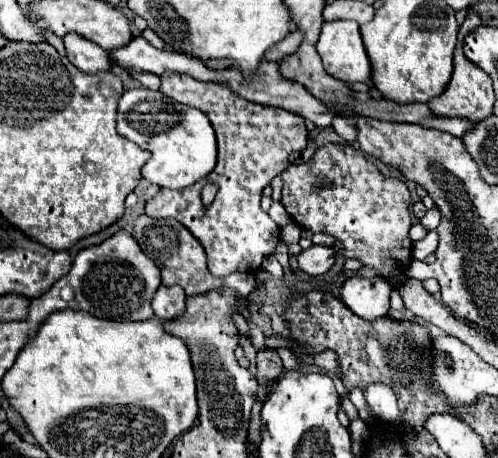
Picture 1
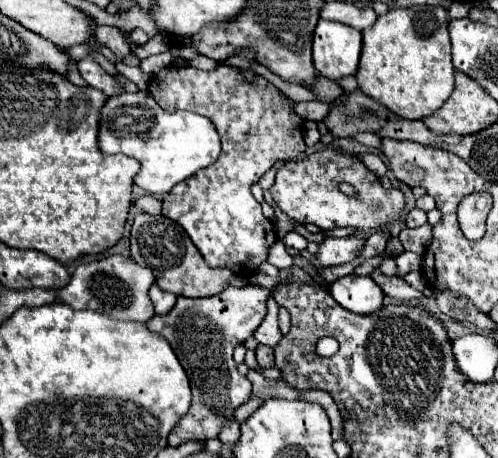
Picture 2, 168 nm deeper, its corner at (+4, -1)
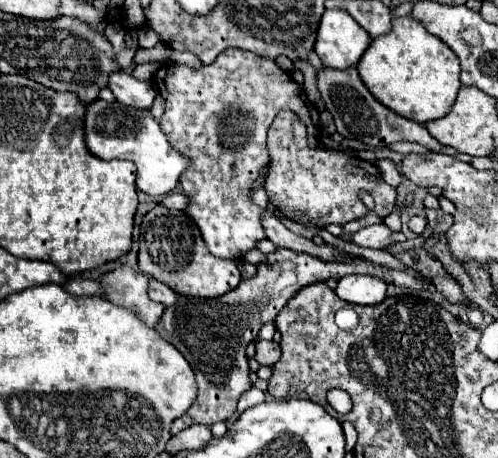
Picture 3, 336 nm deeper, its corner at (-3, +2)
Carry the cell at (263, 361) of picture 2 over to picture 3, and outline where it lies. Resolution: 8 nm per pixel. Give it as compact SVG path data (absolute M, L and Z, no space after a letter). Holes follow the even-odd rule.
M257 339L255 359L259 361L259 365L273 365L279 357L281 357L281 347L279 347L279 343Z

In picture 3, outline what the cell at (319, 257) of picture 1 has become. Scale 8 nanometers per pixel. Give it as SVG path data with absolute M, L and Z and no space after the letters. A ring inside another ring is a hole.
M383 223L371 225L371 227L363 227L357 233L353 233L351 239L349 239L351 245L369 247L369 249L385 249L387 245L391 245L395 241L405 241L405 235L403 233L393 233Z

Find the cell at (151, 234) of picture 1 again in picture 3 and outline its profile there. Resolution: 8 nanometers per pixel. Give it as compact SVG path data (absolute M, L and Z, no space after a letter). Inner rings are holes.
M157 205L141 223L139 235L139 271L169 285L179 295L221 297L241 283L235 261L225 261L209 253L197 225L183 213Z

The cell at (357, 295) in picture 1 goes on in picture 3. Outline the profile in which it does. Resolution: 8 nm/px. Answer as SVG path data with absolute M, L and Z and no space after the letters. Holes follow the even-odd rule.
M345 275L339 279L335 293L355 305L377 305L385 299L387 283L373 275Z

